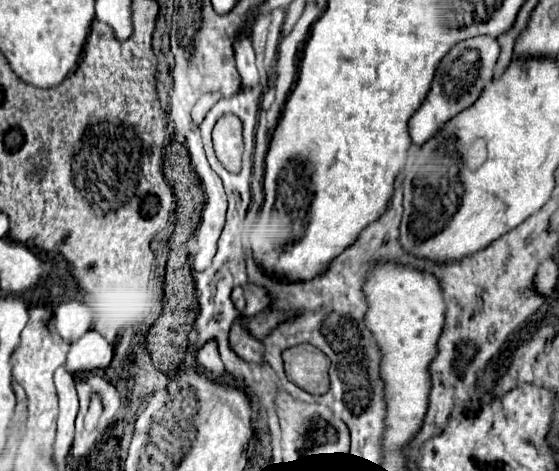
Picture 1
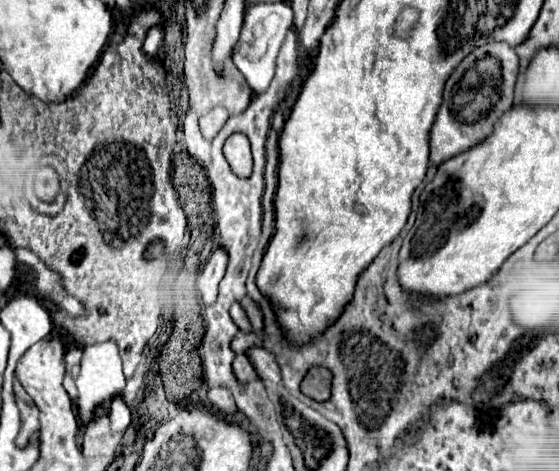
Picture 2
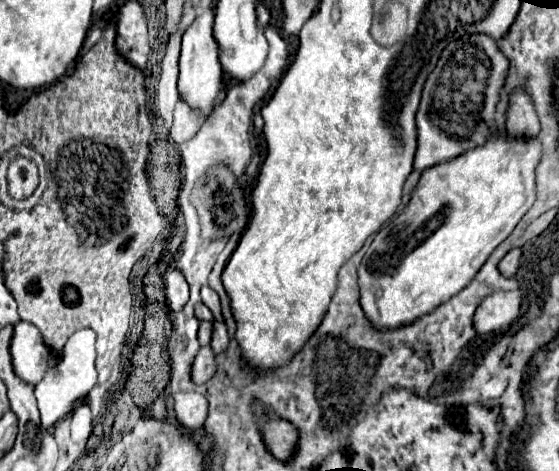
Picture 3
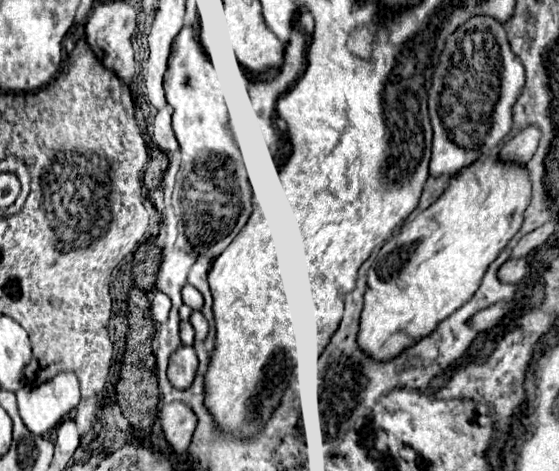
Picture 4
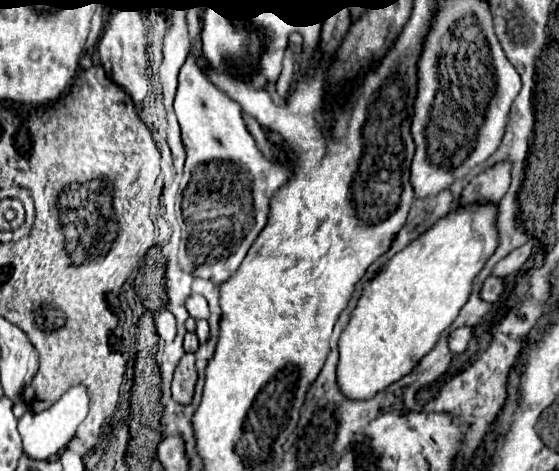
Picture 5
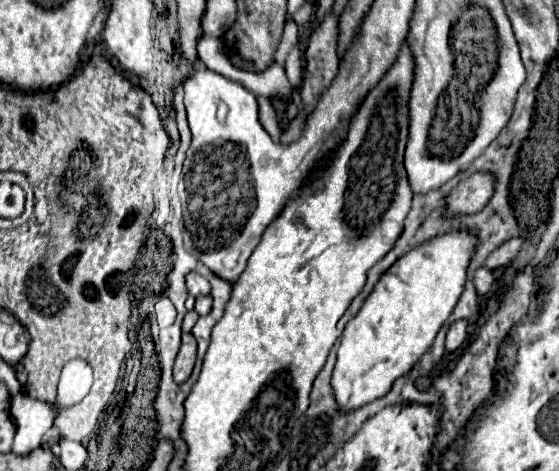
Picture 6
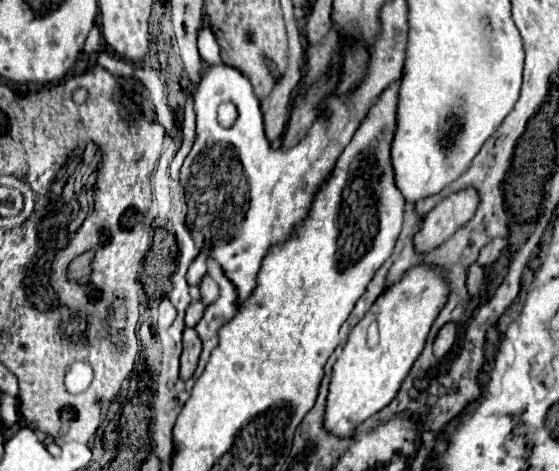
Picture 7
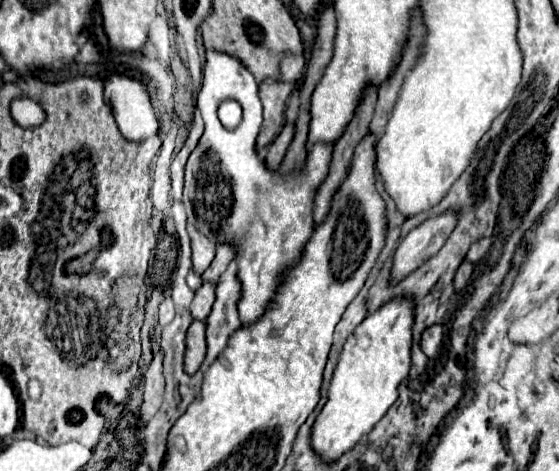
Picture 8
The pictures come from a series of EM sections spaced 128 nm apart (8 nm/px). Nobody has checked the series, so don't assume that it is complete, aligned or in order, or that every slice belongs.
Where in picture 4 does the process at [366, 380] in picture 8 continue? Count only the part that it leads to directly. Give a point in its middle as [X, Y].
[437, 262]

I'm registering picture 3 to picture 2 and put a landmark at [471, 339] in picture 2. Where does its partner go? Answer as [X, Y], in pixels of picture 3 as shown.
[443, 339]

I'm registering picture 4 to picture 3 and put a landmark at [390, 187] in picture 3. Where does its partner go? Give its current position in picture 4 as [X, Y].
[403, 184]

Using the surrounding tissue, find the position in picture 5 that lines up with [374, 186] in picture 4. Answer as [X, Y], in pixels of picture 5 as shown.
[356, 202]

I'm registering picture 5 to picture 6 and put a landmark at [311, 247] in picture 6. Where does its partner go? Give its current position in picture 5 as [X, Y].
[309, 261]

